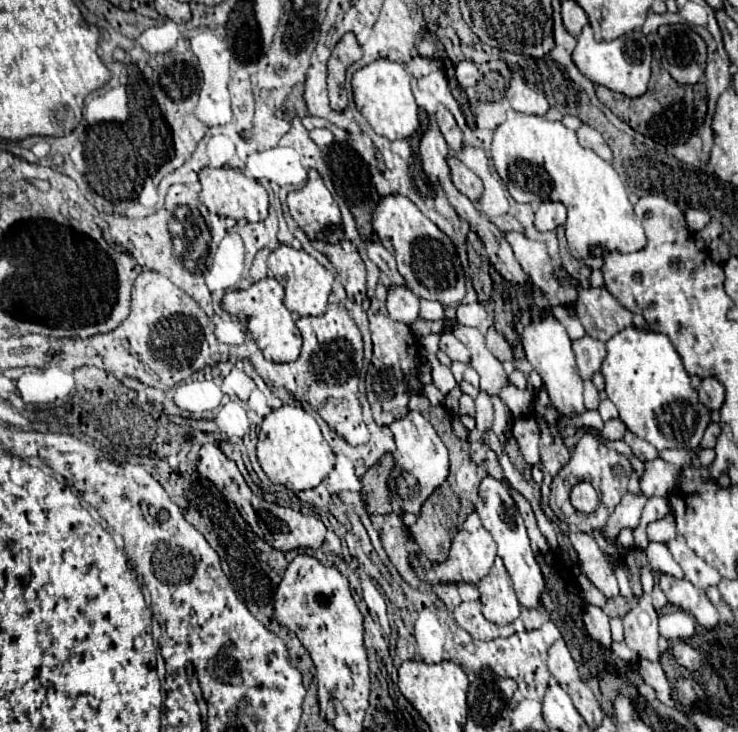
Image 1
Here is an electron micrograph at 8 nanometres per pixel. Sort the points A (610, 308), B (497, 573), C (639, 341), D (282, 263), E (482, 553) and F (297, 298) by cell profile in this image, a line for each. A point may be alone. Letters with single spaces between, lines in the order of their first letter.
A
B
C
D F
E

